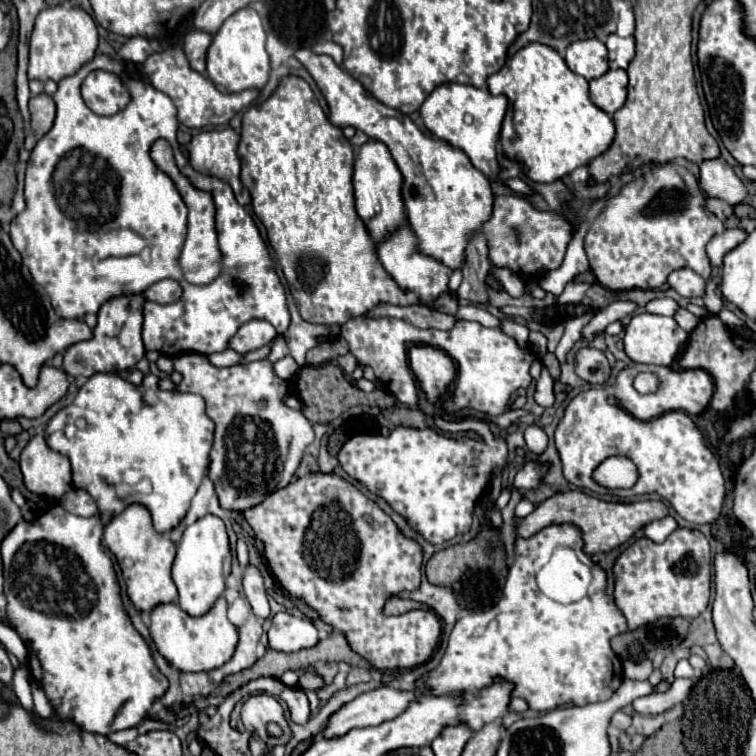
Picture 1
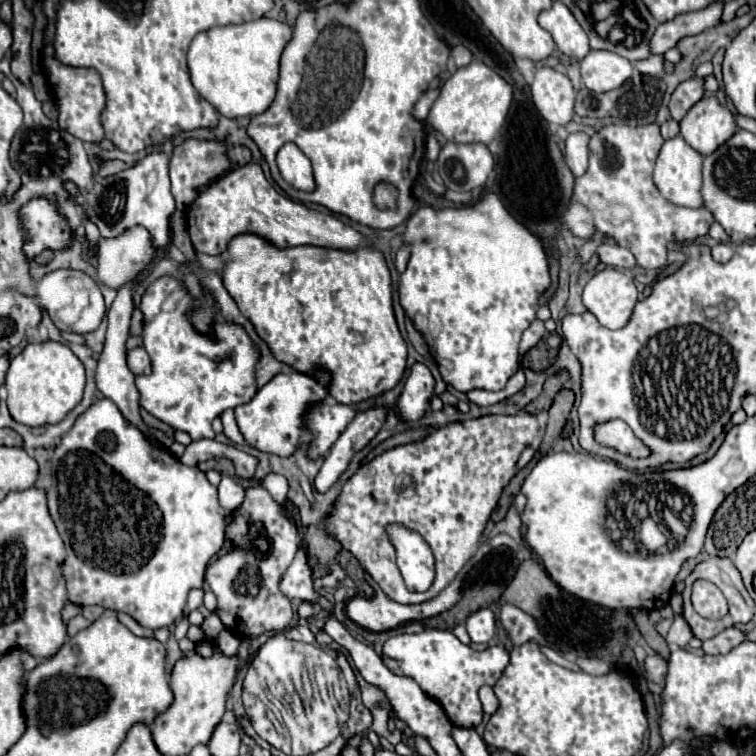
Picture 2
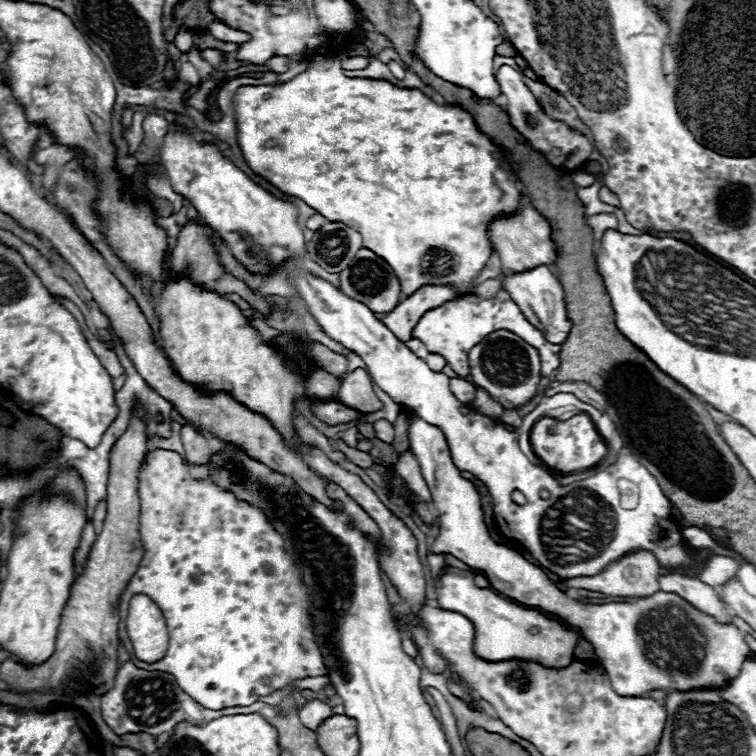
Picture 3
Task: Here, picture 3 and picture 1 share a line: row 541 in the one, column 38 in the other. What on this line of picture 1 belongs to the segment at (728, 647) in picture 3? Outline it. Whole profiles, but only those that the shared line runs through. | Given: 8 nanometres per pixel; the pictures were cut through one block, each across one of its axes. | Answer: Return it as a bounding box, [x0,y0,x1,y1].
[20,436,72,498]

